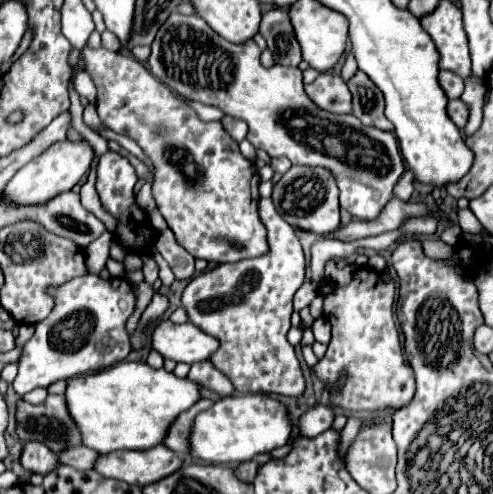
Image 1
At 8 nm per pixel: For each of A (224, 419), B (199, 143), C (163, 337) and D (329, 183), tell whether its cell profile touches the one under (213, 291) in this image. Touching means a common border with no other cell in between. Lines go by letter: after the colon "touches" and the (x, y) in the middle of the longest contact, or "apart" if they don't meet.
A: touches (252, 393)
B: touches (266, 239)
C: touches (207, 334)
D: touches (280, 215)

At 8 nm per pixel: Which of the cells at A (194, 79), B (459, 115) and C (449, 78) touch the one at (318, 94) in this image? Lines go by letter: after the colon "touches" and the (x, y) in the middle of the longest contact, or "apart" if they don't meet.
A: touches (321, 107)
B: apart
C: apart

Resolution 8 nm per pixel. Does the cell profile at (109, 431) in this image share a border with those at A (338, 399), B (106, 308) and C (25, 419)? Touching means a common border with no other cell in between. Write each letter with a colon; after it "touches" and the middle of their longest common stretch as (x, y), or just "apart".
A: apart
B: touches (97, 370)
C: touches (72, 419)

